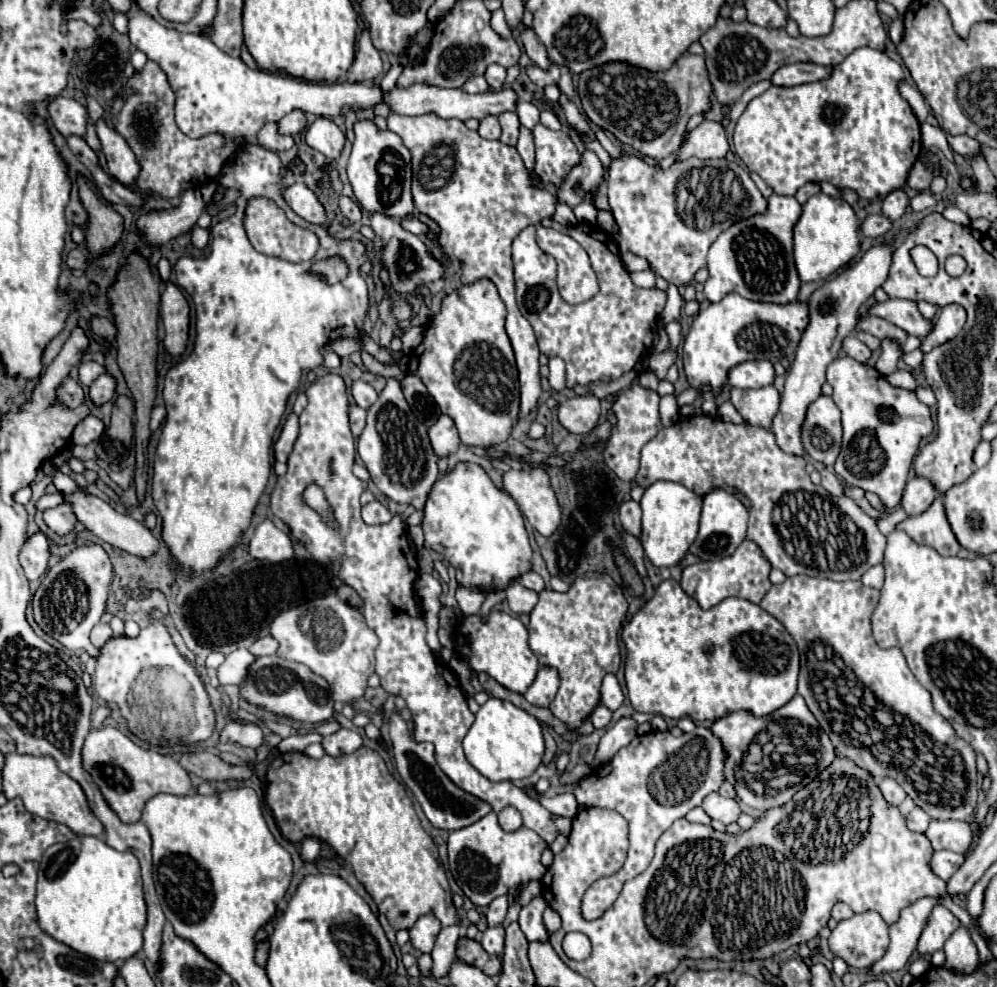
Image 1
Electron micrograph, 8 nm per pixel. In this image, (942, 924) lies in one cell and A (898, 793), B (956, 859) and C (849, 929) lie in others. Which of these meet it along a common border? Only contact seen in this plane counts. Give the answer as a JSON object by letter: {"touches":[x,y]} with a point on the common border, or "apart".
{"A":"apart","B":"apart","C":"apart"}

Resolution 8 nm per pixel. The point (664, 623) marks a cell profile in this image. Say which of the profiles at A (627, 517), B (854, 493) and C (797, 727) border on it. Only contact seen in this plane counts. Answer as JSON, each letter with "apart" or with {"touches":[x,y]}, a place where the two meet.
{"A":"apart","B":"apart","C":{"touches":[751,712]}}

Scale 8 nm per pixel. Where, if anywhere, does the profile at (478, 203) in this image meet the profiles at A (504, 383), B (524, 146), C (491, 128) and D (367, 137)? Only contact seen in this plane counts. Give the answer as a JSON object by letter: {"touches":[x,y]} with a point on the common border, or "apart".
{"A":{"touches":[506,333]},"B":{"touches":[526,170]},"C":{"touches":[485,138]},"D":{"touches":[411,165]}}

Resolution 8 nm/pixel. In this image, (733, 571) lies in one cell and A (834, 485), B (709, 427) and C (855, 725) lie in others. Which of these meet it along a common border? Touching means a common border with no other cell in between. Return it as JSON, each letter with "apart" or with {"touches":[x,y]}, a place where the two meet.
{"A":"apart","B":{"touches":[761,551]},"C":{"touches":[765,593]}}

